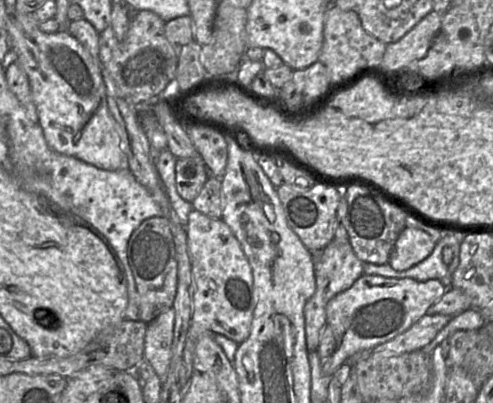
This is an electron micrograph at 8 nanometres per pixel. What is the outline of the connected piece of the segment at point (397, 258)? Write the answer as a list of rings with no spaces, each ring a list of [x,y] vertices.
[[[405,227],[399,234],[388,264],[396,271],[405,271],[425,260],[436,243],[426,232]]]

